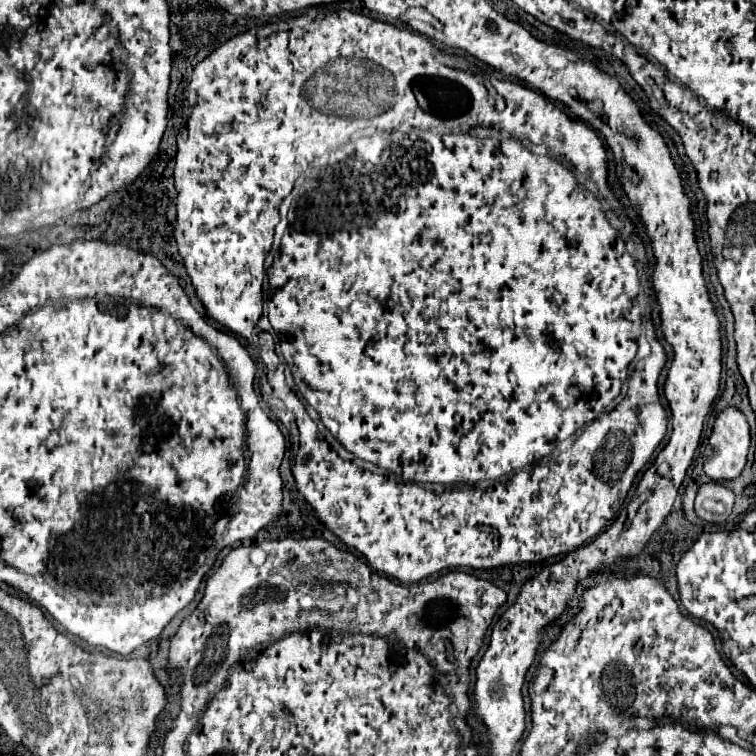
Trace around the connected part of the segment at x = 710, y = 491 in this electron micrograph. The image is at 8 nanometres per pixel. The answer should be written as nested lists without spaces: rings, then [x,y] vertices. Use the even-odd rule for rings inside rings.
[[[710,481],[698,489],[694,511],[702,521],[722,523],[732,513],[732,505],[734,505],[734,493],[722,487],[720,483]]]

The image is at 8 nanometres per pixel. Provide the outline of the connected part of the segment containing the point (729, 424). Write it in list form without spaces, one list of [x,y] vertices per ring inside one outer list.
[[[724,409],[714,423],[708,439],[708,455],[704,459],[704,473],[714,481],[736,479],[750,449],[750,427],[746,417],[736,409]]]

